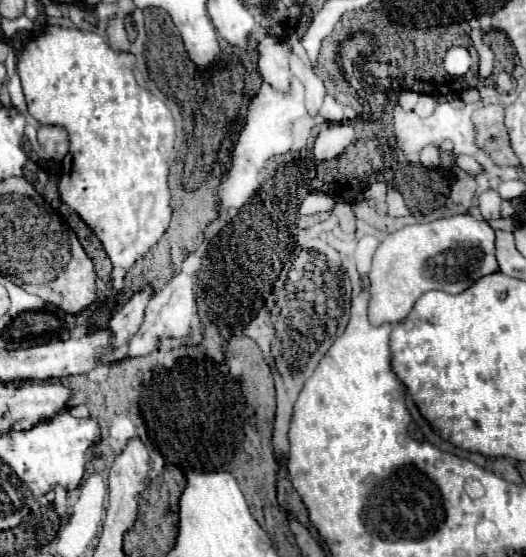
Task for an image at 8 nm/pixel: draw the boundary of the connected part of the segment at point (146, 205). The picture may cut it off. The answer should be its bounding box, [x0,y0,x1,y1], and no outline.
[18,25,176,269]

